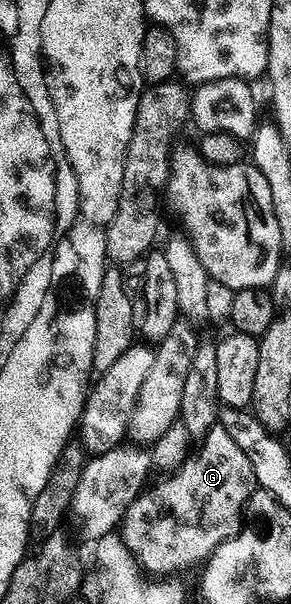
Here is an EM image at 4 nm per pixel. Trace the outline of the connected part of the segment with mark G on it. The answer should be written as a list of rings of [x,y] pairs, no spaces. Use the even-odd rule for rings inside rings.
[[[212,428],[205,433],[199,444],[195,450],[189,451],[179,468],[165,475],[168,476],[165,480],[145,487],[144,491],[134,498],[134,502],[130,502],[118,529],[129,555],[145,573],[153,572],[156,575],[153,577],[172,578],[180,574],[176,572],[184,572],[195,564],[203,565],[215,548],[240,533],[240,519],[244,512],[246,513],[248,499],[258,487],[254,478],[254,466],[250,466],[250,458],[246,458],[246,453],[236,445],[234,438],[230,438],[224,428]],[[180,520],[184,524],[196,520],[200,532],[180,532]]]

